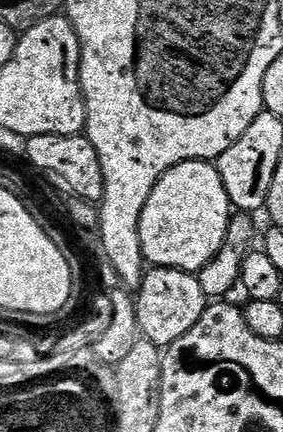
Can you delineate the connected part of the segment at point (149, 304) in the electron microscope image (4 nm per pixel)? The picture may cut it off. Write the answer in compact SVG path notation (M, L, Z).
M153 267L142 274L141 285L135 291L135 302L138 332L164 349L179 341L183 333L195 329L195 321L199 321L205 312L207 296L202 280L196 274L174 267Z

